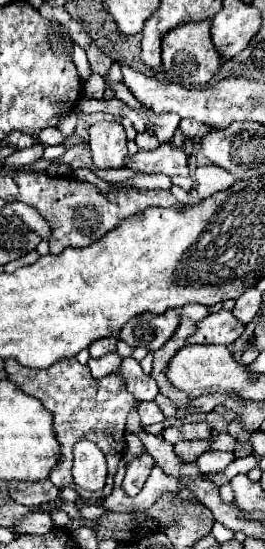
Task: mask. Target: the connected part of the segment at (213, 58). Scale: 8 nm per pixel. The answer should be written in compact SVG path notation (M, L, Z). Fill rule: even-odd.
M198 21L198 23L186 23L176 29L172 29L164 39L162 39L162 67L164 71L178 79L184 87L188 85L206 85L210 79L218 73L220 69L220 53L216 51L212 37L210 37L210 27L212 21Z

